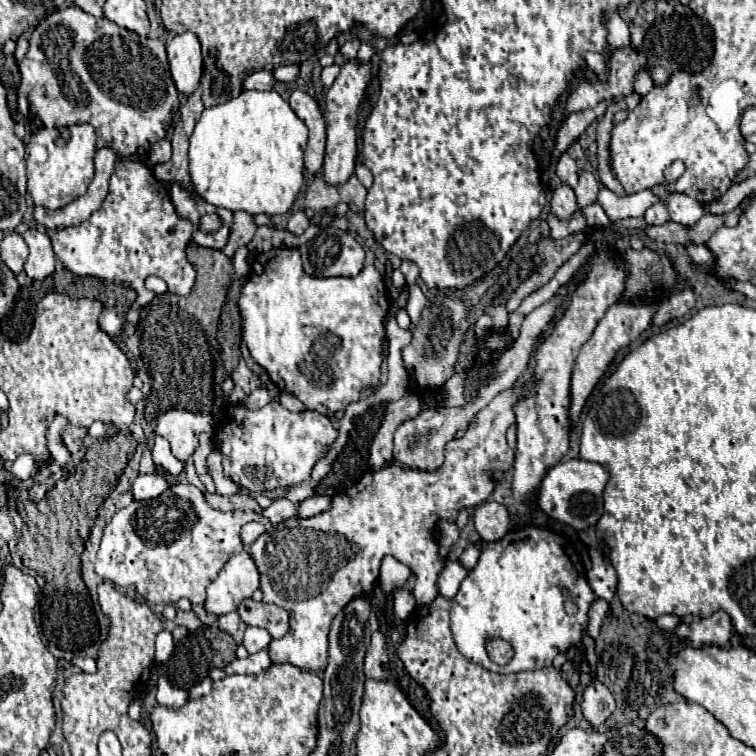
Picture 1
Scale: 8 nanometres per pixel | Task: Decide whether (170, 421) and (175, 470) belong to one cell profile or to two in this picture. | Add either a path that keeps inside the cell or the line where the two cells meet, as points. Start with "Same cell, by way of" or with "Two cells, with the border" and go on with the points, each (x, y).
Two cells, with the border (154, 435), (165, 438), (170, 444), (171, 454), (177, 460), (184, 463)

